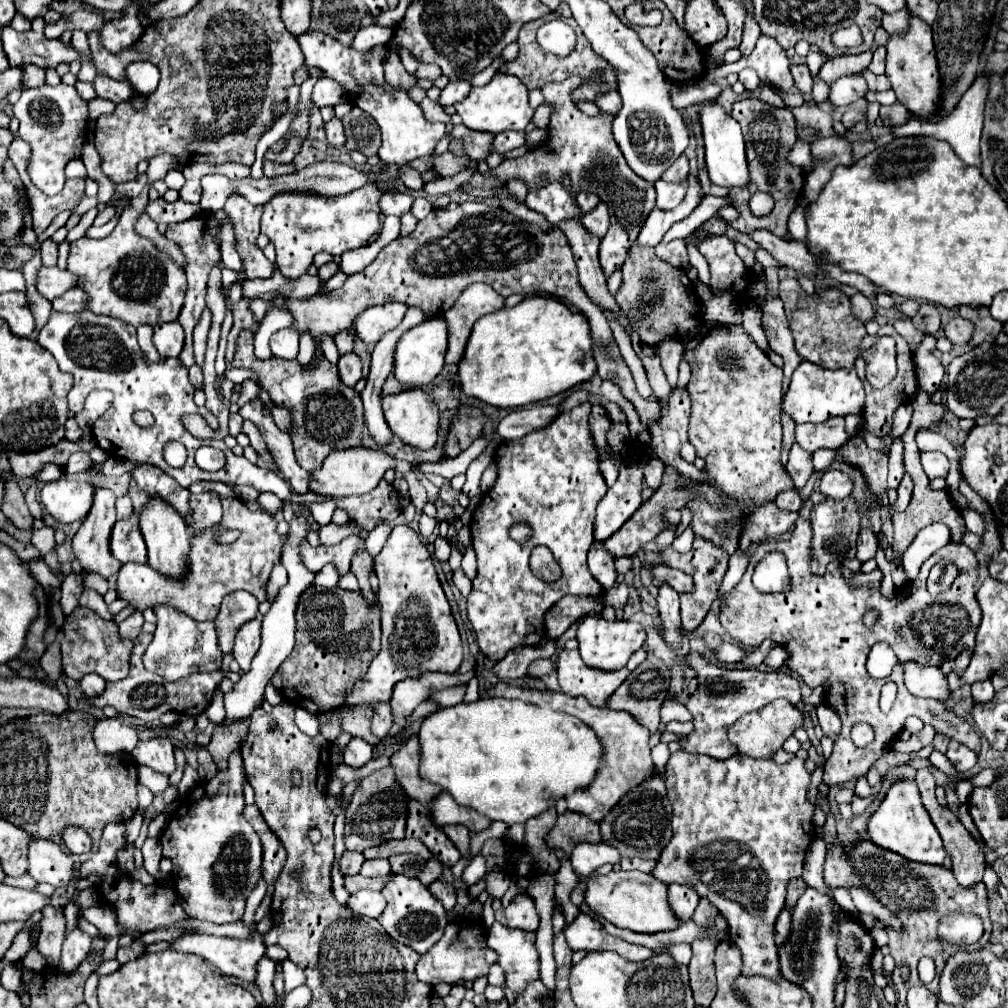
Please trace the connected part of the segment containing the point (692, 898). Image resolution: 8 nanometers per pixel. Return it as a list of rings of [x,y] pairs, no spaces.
[[[670,884],[668,886],[668,902],[682,922],[692,920],[698,900],[700,900],[700,896],[696,894],[696,890],[692,886],[686,886],[686,884]]]

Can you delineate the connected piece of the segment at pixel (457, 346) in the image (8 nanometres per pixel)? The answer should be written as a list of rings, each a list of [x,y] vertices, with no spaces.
[[[472,284],[460,294],[458,302],[448,312],[444,312],[450,330],[448,352],[446,352],[448,364],[458,364],[462,360],[474,322],[490,312],[500,310],[502,306],[504,298],[488,284]]]

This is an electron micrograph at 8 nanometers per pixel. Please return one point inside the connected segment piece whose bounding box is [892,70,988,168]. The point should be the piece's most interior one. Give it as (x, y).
(961, 129)

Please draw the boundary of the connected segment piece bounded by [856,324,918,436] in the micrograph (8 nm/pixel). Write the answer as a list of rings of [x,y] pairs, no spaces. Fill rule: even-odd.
[[[890,324],[882,326],[882,328],[878,330],[878,336],[892,336],[892,338],[896,340],[896,358],[898,358],[898,374],[896,374],[896,378],[894,378],[888,386],[876,390],[876,388],[872,388],[870,382],[864,378],[864,362],[862,362],[860,358],[856,360],[856,372],[858,372],[860,380],[864,382],[864,388],[866,388],[866,406],[864,406],[864,412],[862,412],[864,428],[870,430],[870,432],[874,432],[874,434],[878,434],[878,436],[884,436],[884,434],[890,430],[890,426],[892,426],[892,414],[894,414],[894,410],[896,410],[900,404],[908,404],[908,402],[914,400],[916,388],[918,388],[918,380],[916,380],[916,372],[914,372],[914,356],[912,356],[912,352],[910,352],[908,344],[904,342],[904,338],[902,338],[900,334],[896,334],[894,326],[890,326]]]

